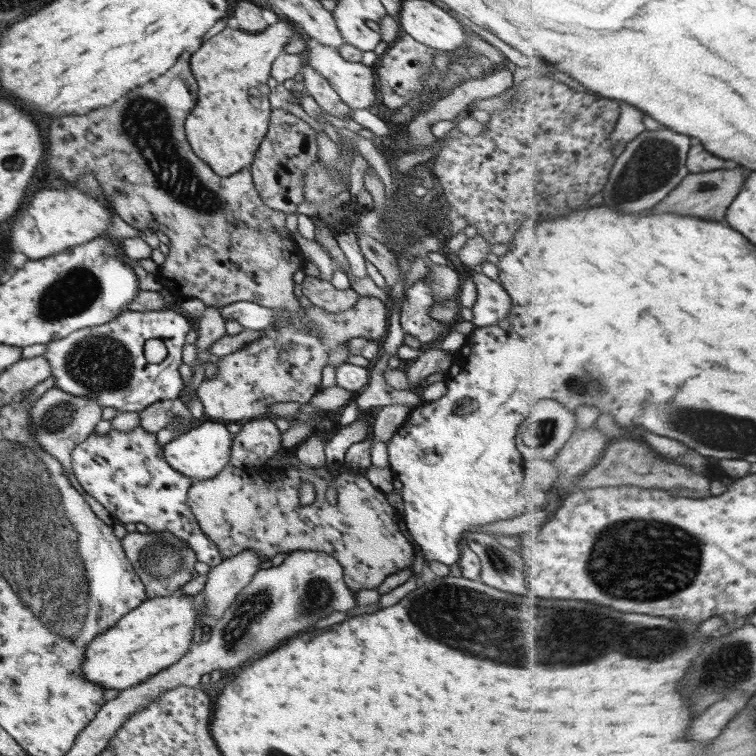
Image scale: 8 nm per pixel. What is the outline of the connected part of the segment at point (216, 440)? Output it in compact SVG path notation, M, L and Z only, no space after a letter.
M206 421L199 427L174 437L164 445L164 460L184 477L194 481L213 478L230 463L234 435L222 422Z

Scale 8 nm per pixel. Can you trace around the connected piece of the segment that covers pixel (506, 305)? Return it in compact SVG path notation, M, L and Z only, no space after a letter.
M480 272L472 274L471 280L476 284L478 296L472 309L474 317L468 324L473 327L490 327L505 319L510 312L512 302L510 295L499 281L494 281Z

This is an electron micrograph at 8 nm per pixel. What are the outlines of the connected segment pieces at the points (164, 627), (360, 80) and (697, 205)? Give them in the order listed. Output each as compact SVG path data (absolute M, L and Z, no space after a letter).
M182 594L142 601L135 610L120 618L116 625L86 645L84 661L80 665L84 678L105 690L114 688L121 691L139 685L167 669L188 652L197 622L208 630L203 624L204 605L204 598L200 606L195 604L192 596Z
M316 43L307 48L304 56L308 64L321 75L322 79L326 78L341 100L352 110L370 110L378 104L376 80L374 80L372 67L364 66L361 62L347 62L335 48Z
M716 170L708 174L690 174L658 208L656 214L662 212L680 212L680 214L692 214L692 216L704 216L712 220L724 220L728 214L728 208L738 198L746 184L748 176L744 170Z

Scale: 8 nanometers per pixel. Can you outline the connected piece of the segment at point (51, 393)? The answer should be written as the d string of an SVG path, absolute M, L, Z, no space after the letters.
M56 387L44 392L30 407L30 426L34 430L36 444L48 454L52 454L68 470L71 486L74 486L81 496L84 496L86 491L72 473L72 450L95 431L96 424L102 420L102 409L96 398L68 394Z

